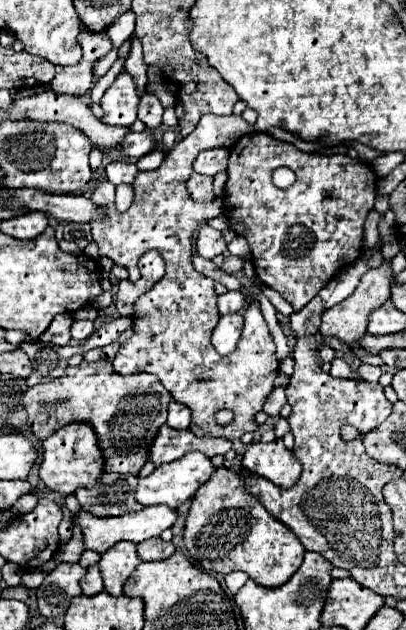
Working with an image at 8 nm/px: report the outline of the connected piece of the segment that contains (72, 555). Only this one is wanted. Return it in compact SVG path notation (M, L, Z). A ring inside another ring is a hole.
M73 528L73 538L69 540L69 544L65 546L63 552L59 552L59 560L67 560L67 562L79 562L81 554L85 552L85 546L83 546L83 532L81 528Z

